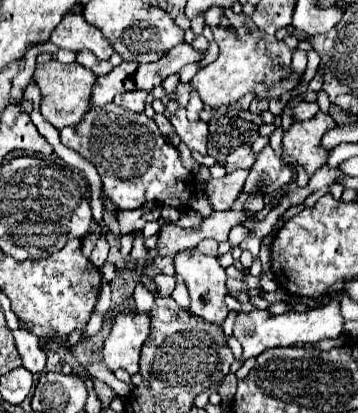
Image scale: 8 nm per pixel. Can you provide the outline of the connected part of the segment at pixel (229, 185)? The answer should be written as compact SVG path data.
M234 169L230 175L222 179L208 181L208 197L214 205L214 211L226 211L232 207L246 177L248 177L248 169Z

